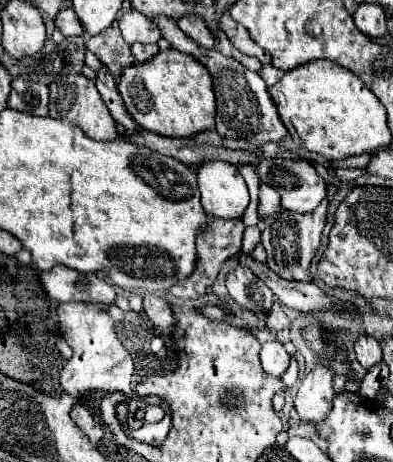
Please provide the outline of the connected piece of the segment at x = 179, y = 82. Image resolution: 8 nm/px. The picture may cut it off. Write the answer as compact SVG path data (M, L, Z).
M178 49L160 51L146 63L130 65L122 71L118 93L132 119L146 131L164 137L192 137L196 133L214 129L214 91L206 67Z

